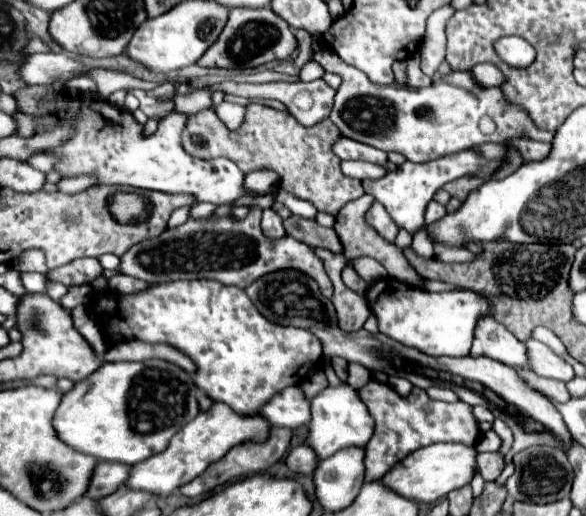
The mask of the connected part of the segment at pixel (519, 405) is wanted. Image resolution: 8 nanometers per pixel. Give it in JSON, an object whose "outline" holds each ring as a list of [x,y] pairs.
{"outline":[[[280,269],[276,273],[268,273],[254,281],[246,289],[254,307],[272,323],[284,327],[302,327],[312,329],[316,337],[320,337],[322,347],[328,357],[344,357],[346,361],[356,361],[370,371],[384,371],[386,375],[406,377],[412,385],[420,389],[428,389],[432,385],[452,389],[464,403],[468,405],[484,405],[494,417],[502,419],[514,433],[514,445],[510,453],[518,453],[532,445],[552,445],[566,449],[570,443],[570,431],[564,425],[556,407],[528,389],[516,371],[504,363],[498,363],[488,357],[428,357],[418,349],[400,345],[392,341],[392,337],[384,333],[370,335],[366,329],[356,333],[346,333],[338,329],[334,305],[328,297],[322,297],[320,287],[312,277],[300,273],[298,269]]]}

